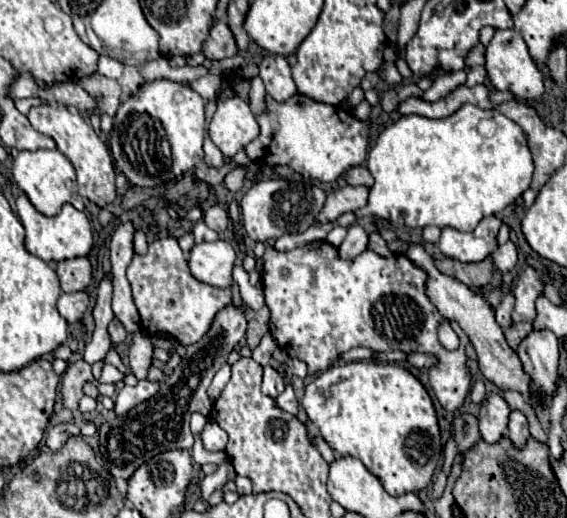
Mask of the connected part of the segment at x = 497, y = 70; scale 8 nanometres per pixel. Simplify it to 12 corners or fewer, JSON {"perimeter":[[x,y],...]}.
{"perimeter":[[496,29],[486,47],[494,89],[538,99],[544,75],[516,29]]}

